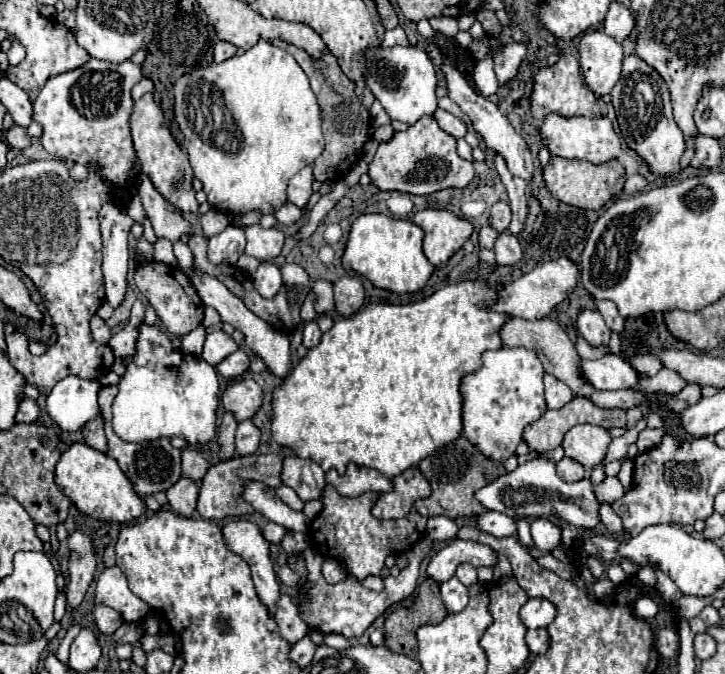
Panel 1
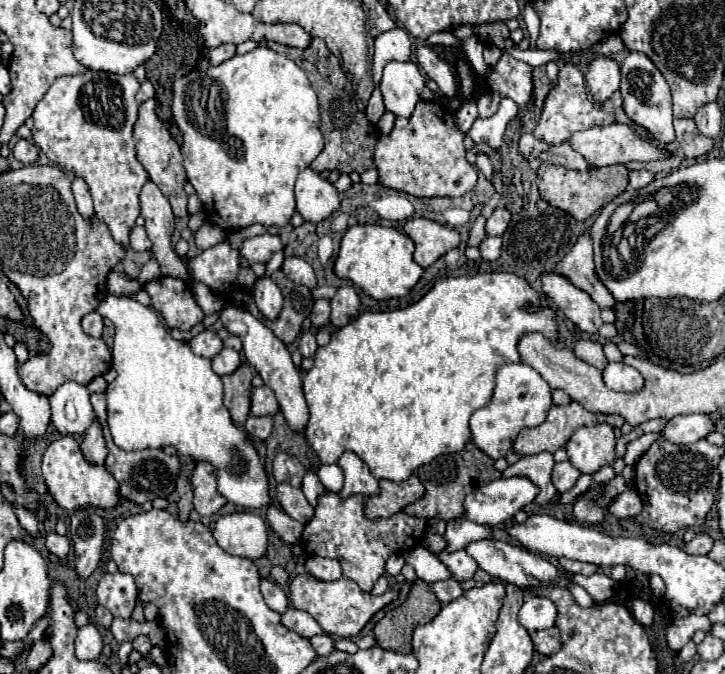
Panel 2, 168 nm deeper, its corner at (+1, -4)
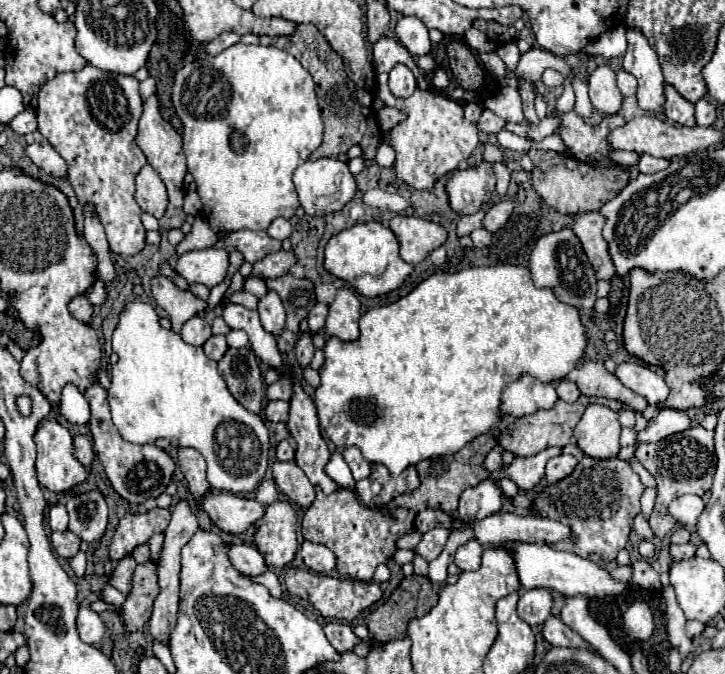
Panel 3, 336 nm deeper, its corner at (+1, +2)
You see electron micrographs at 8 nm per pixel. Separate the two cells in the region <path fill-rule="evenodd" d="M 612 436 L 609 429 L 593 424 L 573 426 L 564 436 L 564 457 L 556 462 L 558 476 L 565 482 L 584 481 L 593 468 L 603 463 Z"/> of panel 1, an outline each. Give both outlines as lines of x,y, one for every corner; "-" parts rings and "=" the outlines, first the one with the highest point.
578,424
567,431
562,448
564,456
579,462
589,474
603,463
611,440
609,429
593,424
=
564,456
560,462
556,462
556,471
562,480
569,483
584,481
584,478
588,476
583,466
568,456

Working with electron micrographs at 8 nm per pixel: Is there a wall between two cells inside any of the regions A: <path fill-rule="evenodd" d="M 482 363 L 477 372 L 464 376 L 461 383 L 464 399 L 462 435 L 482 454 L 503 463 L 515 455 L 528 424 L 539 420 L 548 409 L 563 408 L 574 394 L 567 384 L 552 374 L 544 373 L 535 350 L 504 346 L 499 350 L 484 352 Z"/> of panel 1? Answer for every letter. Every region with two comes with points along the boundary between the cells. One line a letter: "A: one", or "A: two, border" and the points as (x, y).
A: two, border (544, 373), (543, 397), (547, 409)

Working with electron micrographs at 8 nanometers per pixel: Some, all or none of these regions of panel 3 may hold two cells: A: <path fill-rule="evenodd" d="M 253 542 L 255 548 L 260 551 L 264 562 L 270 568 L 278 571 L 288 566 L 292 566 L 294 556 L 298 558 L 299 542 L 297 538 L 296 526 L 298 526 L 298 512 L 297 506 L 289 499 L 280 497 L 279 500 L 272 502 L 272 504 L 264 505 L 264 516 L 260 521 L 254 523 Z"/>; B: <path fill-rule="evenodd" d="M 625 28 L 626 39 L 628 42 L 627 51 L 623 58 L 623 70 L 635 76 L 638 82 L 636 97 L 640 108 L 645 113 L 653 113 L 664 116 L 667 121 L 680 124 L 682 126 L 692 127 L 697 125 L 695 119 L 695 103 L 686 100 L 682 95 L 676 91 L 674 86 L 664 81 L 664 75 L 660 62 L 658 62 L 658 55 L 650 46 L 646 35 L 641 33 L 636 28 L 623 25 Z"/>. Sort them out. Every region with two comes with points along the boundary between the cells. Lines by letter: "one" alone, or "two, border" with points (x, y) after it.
A: one
B: two, border (664, 81), (662, 84), (664, 98), (663, 115)

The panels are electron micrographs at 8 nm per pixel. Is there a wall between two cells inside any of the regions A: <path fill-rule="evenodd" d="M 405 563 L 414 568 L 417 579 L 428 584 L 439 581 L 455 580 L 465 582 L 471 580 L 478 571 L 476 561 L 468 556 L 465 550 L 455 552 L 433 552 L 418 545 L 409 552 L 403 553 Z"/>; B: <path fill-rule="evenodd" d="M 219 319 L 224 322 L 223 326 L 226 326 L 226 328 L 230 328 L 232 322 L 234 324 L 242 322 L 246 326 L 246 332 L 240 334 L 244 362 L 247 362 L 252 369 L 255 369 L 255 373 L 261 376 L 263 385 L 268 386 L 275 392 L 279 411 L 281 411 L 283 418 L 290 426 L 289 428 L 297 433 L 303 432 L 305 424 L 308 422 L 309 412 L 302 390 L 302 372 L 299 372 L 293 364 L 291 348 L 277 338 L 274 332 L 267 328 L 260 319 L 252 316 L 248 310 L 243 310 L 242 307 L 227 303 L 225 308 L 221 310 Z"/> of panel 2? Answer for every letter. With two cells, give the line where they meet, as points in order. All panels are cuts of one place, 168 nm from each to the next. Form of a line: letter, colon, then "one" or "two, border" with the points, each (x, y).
A: two, border (433, 554), (447, 569), (453, 579)
B: one

